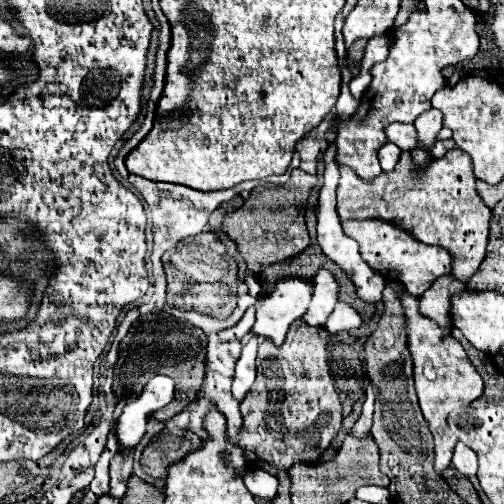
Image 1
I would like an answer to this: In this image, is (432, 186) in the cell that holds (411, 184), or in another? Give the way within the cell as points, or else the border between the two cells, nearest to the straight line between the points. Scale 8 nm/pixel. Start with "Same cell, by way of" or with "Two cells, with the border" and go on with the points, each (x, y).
Same cell, by way of (421, 185)

